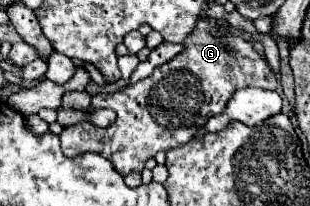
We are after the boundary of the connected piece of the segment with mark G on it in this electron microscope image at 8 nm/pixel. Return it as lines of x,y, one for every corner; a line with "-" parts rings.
202,18
198,28
194,28
194,36
184,40
184,46
186,48
176,58
158,66
148,78
120,92
94,96
90,110
110,108
116,112
116,122
108,128
98,128
88,120
66,126
60,134
62,152
66,156
98,152
108,158
122,176
128,176
134,170
142,170
144,162
156,156
156,152
168,152
190,142
194,132
202,128
210,116
218,116
226,110
236,90
248,86
276,90
278,80
274,72
252,44
216,28
214,20

